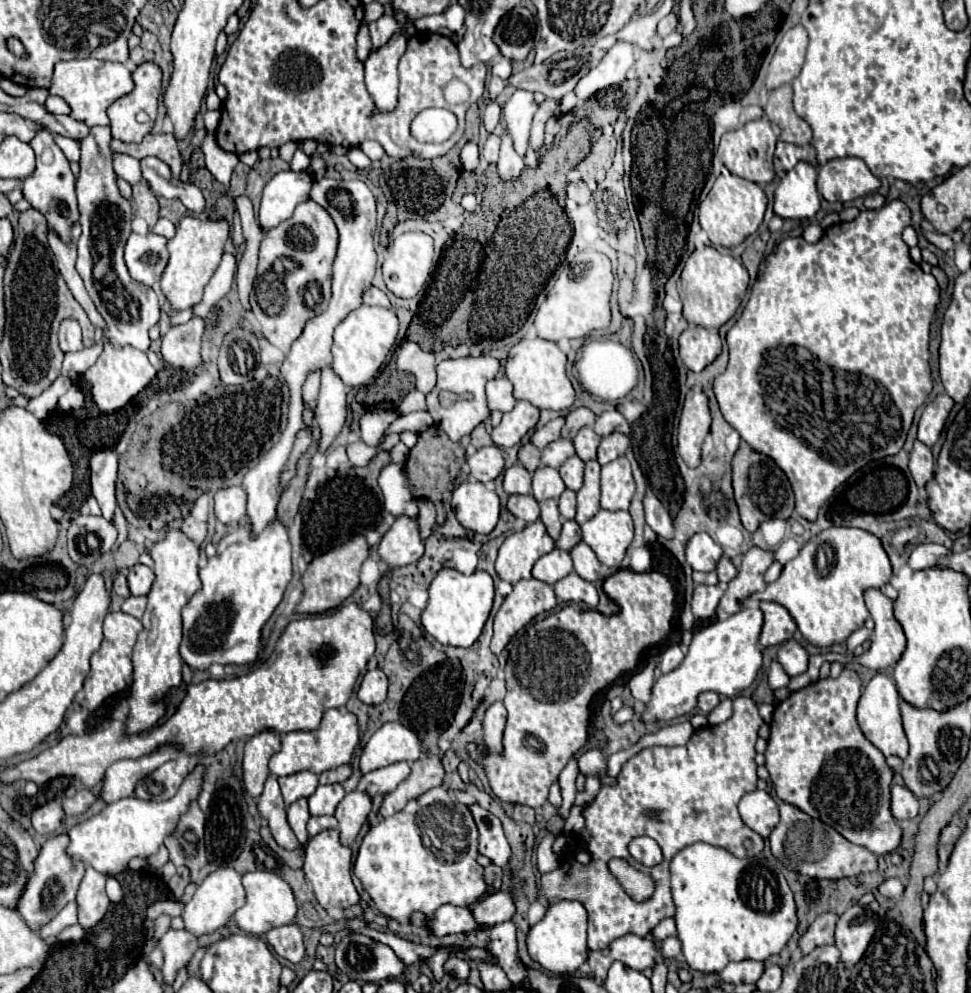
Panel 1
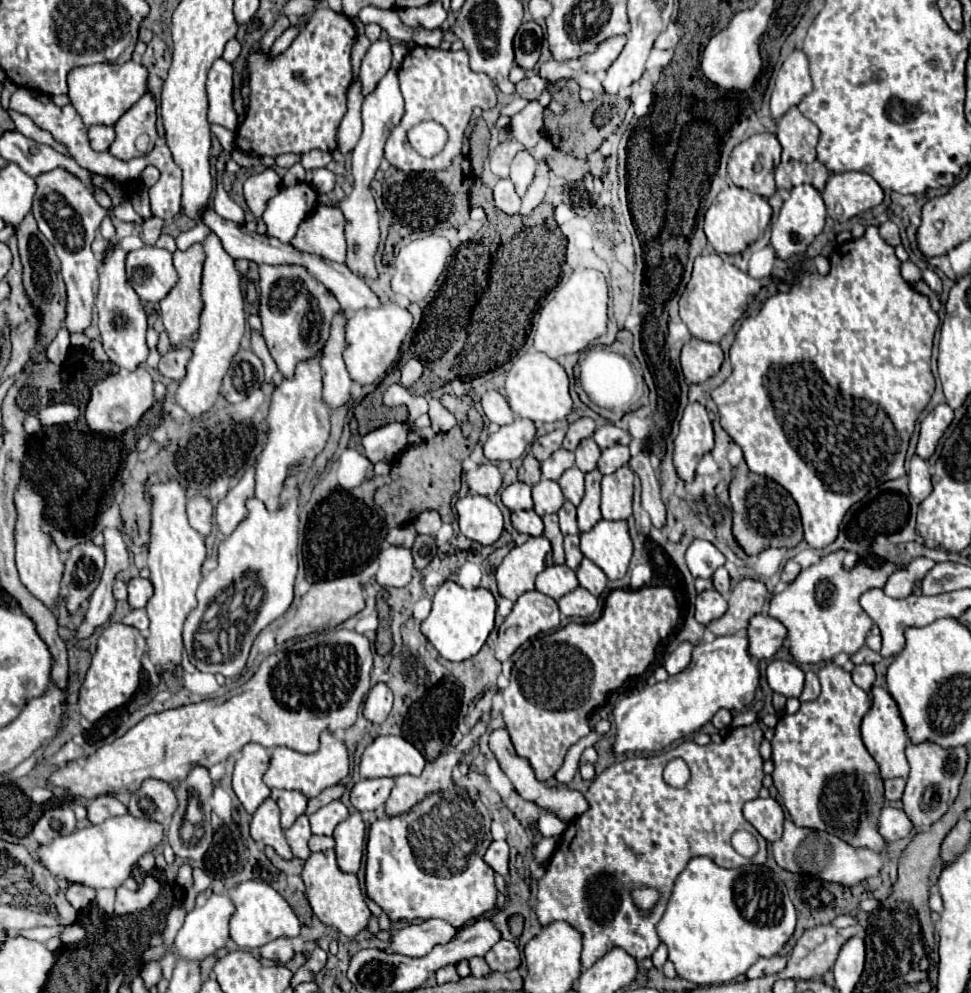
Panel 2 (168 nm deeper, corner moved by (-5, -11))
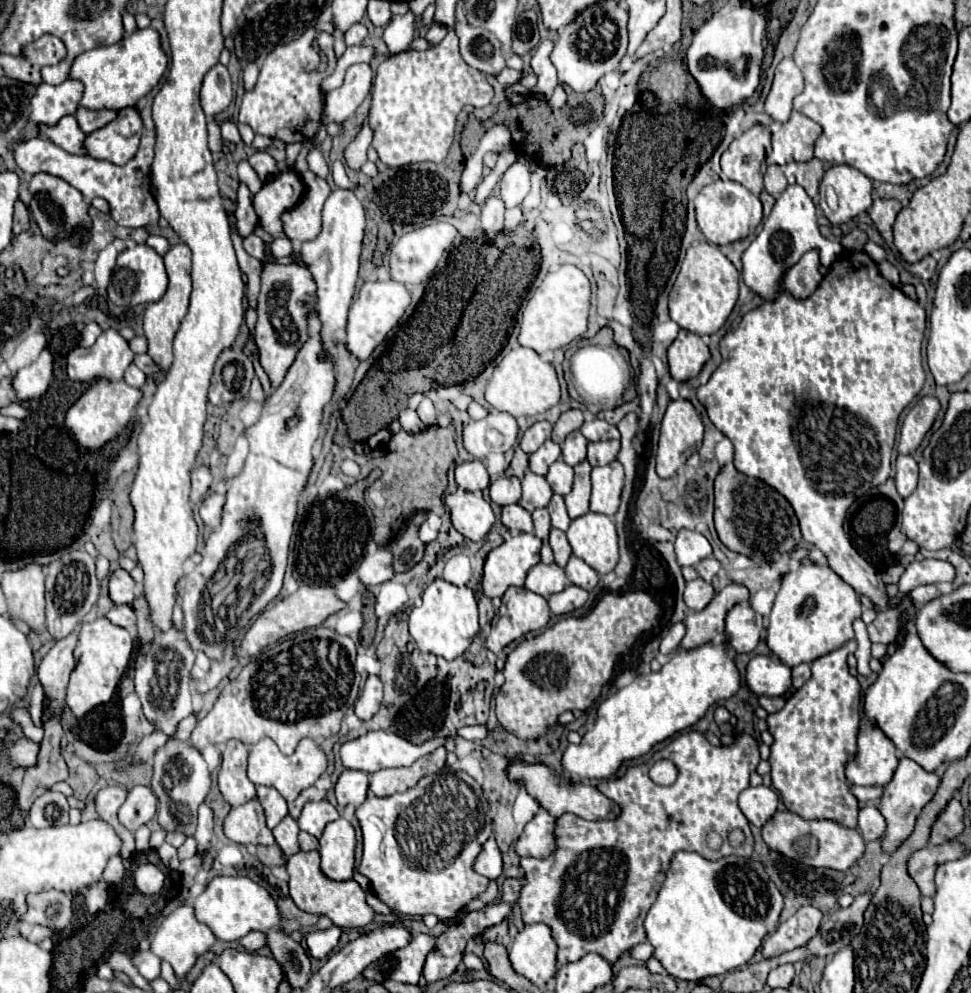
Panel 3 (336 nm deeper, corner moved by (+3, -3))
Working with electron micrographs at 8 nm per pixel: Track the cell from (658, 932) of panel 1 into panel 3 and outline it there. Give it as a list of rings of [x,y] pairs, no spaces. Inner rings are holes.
[[[639,943],[639,945],[631,947],[629,953],[631,953],[631,957],[637,959],[637,961],[647,961],[647,959],[653,957],[653,947],[651,947],[649,943]]]

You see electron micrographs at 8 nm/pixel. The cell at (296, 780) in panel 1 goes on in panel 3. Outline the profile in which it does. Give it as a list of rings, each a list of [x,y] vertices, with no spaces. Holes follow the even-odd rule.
[[[257,787],[257,801],[265,811],[269,829],[273,829],[287,815],[287,801],[273,787]]]

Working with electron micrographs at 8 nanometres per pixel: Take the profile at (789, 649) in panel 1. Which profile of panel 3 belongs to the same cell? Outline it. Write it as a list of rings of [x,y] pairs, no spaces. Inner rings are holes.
[[[757,655],[747,663],[745,681],[747,689],[757,697],[779,697],[791,687],[791,669],[773,657]]]

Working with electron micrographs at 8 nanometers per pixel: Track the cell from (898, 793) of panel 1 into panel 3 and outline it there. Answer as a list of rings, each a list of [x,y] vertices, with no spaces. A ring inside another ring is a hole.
[[[863,807],[863,809],[859,809],[857,829],[859,829],[859,833],[863,835],[865,841],[879,839],[885,833],[885,827],[887,827],[887,823],[885,823],[885,819],[879,813],[877,807]]]

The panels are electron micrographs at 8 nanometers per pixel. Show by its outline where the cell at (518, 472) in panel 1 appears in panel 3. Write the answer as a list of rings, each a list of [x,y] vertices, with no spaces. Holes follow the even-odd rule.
[[[501,477],[491,483],[491,501],[497,505],[513,505],[521,499],[521,483],[517,477]]]

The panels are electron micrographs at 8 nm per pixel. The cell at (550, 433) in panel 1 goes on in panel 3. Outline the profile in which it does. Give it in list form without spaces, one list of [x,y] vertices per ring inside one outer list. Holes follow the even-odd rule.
[[[539,421],[539,423],[531,425],[531,427],[523,433],[519,447],[521,447],[525,453],[537,451],[537,449],[543,445],[543,441],[551,437],[551,429],[553,429],[553,425],[551,425],[549,421]]]

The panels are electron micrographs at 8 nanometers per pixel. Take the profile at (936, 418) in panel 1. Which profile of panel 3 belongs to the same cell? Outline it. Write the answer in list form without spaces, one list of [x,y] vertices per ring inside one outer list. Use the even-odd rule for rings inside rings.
[[[921,397],[917,401],[915,407],[911,407],[911,411],[907,413],[907,417],[903,419],[901,425],[901,439],[899,439],[899,447],[897,451],[903,455],[913,453],[920,446],[925,433],[931,429],[937,411],[939,411],[939,401],[937,397]]]

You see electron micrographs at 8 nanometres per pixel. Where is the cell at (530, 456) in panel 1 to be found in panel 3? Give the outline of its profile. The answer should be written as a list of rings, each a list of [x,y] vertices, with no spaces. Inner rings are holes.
[[[517,447],[515,449],[515,455],[513,455],[513,461],[509,465],[509,475],[515,475],[517,479],[523,479],[527,467],[529,467],[529,457]]]

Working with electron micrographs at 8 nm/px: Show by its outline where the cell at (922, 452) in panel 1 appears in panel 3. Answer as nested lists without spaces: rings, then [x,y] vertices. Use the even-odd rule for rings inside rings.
[[[899,455],[895,461],[893,479],[899,495],[903,497],[911,495],[917,487],[917,461],[911,455]]]

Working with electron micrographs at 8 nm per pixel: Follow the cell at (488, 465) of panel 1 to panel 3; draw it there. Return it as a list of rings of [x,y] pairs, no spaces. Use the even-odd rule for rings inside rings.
[[[481,461],[461,463],[455,469],[455,481],[465,491],[483,491],[489,487],[489,473]]]

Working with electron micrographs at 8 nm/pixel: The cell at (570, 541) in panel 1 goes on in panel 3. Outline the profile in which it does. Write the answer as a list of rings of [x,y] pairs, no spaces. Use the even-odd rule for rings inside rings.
[[[551,529],[549,545],[551,545],[551,549],[553,549],[555,563],[557,563],[559,567],[565,567],[565,563],[567,563],[569,557],[571,557],[571,547],[569,547],[569,541],[567,541],[565,533],[559,531],[559,529]]]

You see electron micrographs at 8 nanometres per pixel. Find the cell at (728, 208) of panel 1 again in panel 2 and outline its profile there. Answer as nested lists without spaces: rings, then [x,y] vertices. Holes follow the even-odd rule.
[[[729,183],[727,189],[723,189],[717,195],[713,205],[705,213],[705,235],[713,245],[715,253],[735,255],[745,251],[749,243],[761,239],[769,221],[771,221],[771,205],[767,199]]]

